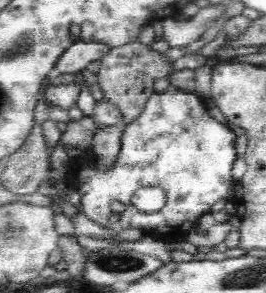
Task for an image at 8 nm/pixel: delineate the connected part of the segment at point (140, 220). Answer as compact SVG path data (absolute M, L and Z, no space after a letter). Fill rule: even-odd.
M170 83L162 92L154 91L145 102L143 111L133 121L124 124L120 150L112 161L113 167L101 167L92 149L82 150L80 155L70 159L69 167L63 176L64 185L74 188L79 193L81 215L107 231L121 233L129 229L141 229L150 235L162 230L175 231L185 221L194 222L201 214L209 212L215 203L223 199L229 202L233 197L235 138L236 135L231 129L208 114L206 101L199 99L195 93L186 92ZM143 187L158 187L164 191L165 203L155 213L141 212L133 204L133 195ZM113 201L124 203L125 211L118 215L113 212Z

